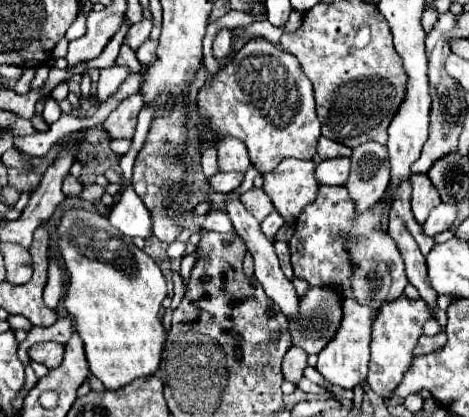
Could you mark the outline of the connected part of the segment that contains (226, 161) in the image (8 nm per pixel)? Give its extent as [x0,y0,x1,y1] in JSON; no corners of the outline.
[219,136,251,172]

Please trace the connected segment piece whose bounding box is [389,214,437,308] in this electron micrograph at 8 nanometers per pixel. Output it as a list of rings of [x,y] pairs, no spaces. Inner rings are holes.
[[[391,214],[389,220],[389,234],[395,240],[395,244],[399,246],[399,252],[403,254],[405,260],[405,270],[407,270],[407,278],[409,282],[419,290],[421,298],[433,308],[437,302],[437,294],[435,290],[431,290],[431,284],[427,282],[427,266],[425,266],[425,256],[421,254],[417,242],[413,240],[411,232],[407,230],[405,222],[401,216]]]

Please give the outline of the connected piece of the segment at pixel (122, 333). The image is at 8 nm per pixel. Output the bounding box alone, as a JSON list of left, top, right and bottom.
[57,208,167,390]

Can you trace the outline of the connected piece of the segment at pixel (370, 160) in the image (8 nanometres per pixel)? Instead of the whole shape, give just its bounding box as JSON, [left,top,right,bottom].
[345,142,389,210]

